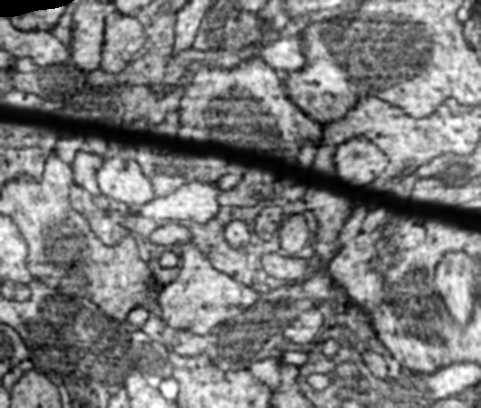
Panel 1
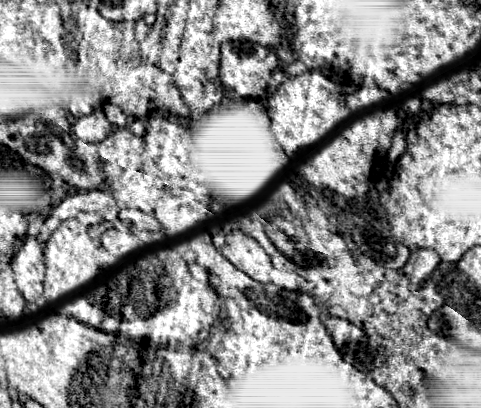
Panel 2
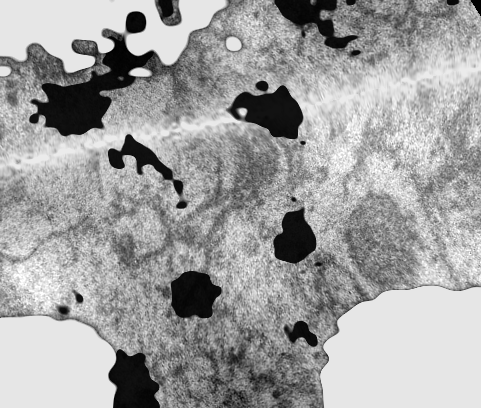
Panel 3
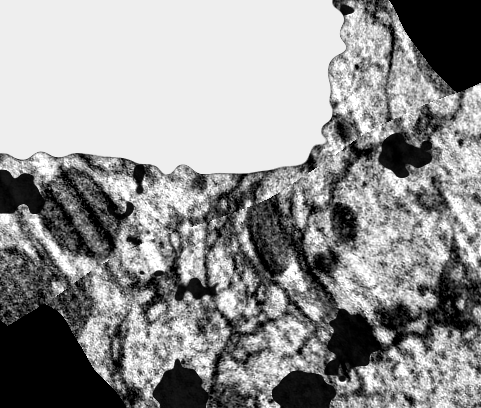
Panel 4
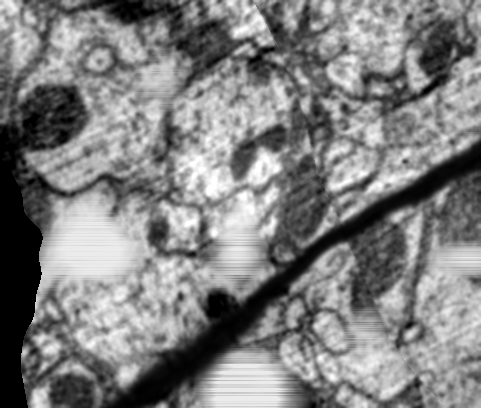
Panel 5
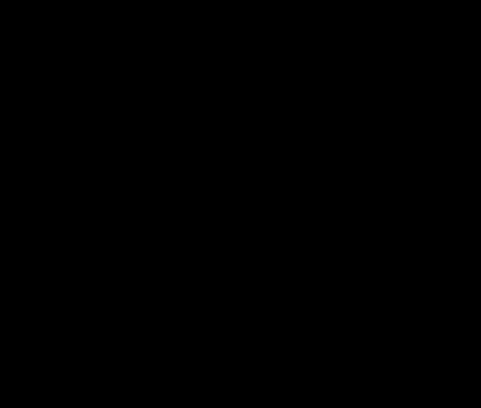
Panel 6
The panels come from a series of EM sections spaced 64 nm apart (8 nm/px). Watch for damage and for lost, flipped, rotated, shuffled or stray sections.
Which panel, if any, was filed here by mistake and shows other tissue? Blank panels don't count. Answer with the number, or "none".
1

